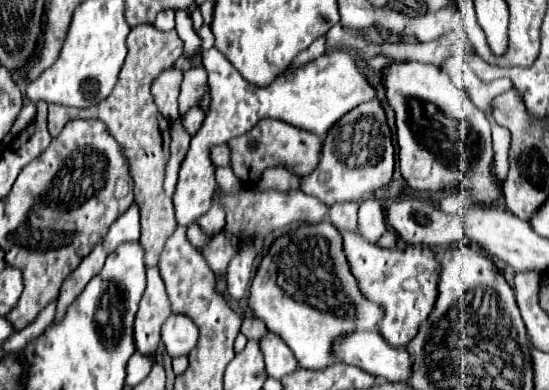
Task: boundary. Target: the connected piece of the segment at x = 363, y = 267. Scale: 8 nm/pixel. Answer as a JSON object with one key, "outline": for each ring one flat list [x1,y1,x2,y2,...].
{"outline":[[341,231,345,255,349,259,351,271,359,281,359,289,369,301,381,303,385,317,379,323,379,333,393,347,407,347,407,343,417,335,417,327,429,317,437,299,439,263,429,247,405,247,405,249,383,249,369,243,365,237,353,231]]}

